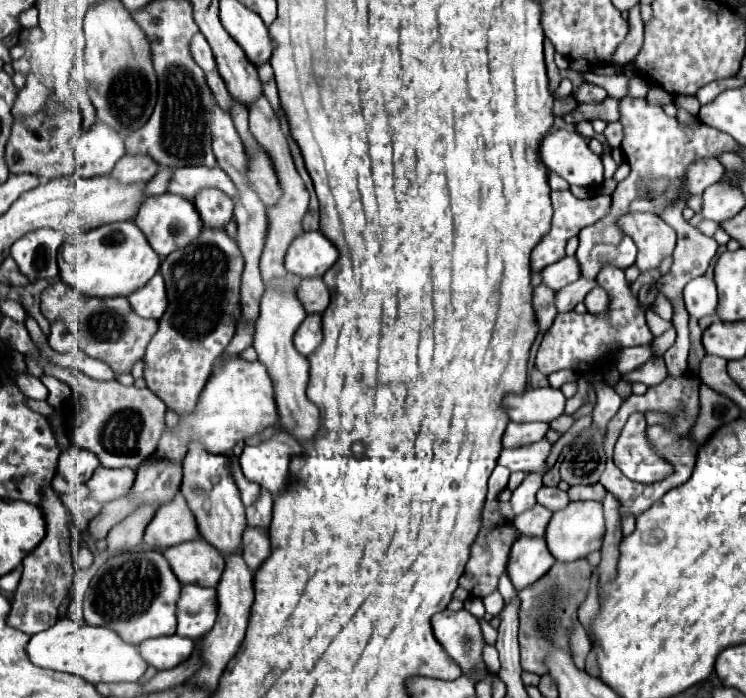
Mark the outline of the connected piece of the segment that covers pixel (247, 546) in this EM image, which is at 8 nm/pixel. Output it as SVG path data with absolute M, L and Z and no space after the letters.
M248 527L242 535L242 553L250 571L256 571L256 567L260 567L260 563L270 555L268 533L264 529Z

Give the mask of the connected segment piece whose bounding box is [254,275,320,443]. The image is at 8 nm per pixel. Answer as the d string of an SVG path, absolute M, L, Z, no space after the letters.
M288 275L284 279L276 279L264 291L260 301L260 319L256 321L256 335L254 335L254 349L258 353L258 361L268 367L268 373L276 387L276 405L280 411L280 425L282 431L296 437L300 443L310 439L320 429L320 411L318 407L308 401L306 385L308 385L308 359L294 349L292 337L300 323L306 317L302 303L296 297L296 277Z

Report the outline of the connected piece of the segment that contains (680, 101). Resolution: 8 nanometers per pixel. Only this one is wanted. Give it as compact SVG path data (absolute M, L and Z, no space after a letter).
M686 95L675 97L674 104L680 105L681 108L688 111L692 116L697 116L701 107L700 101L696 97L686 97Z

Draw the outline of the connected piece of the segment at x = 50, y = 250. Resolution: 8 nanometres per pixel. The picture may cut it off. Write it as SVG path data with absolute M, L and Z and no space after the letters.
M42 227L40 231L30 231L20 237L10 255L18 263L20 271L30 279L50 279L58 275L56 255L58 247L64 243L64 235L60 231L52 231L50 227Z

